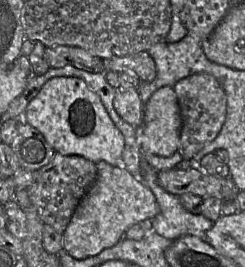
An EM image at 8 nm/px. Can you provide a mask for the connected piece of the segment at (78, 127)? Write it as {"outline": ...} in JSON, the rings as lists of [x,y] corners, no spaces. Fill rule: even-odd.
{"outline":[[[61,76],[49,79],[27,105],[22,120],[37,129],[55,152],[63,155],[79,155],[95,164],[105,161],[111,165],[122,165],[124,136],[109,117],[100,96],[81,78]]]}

